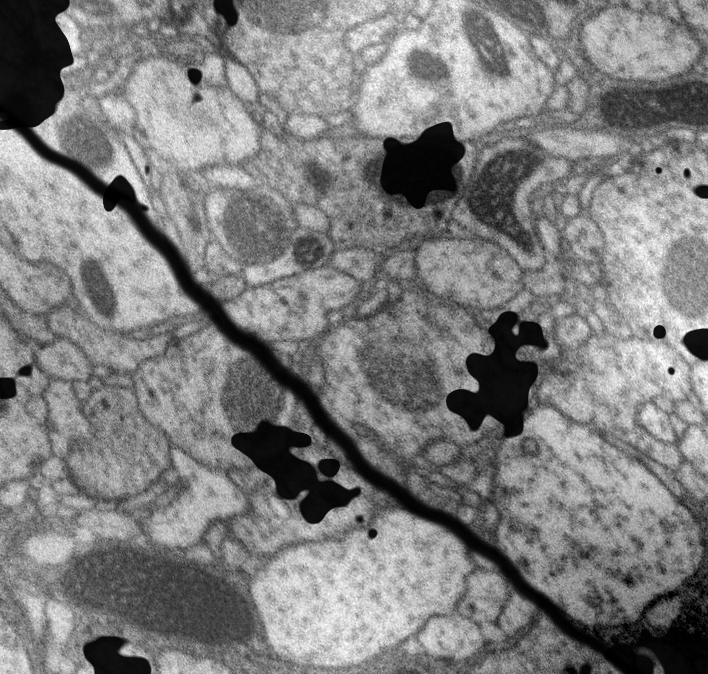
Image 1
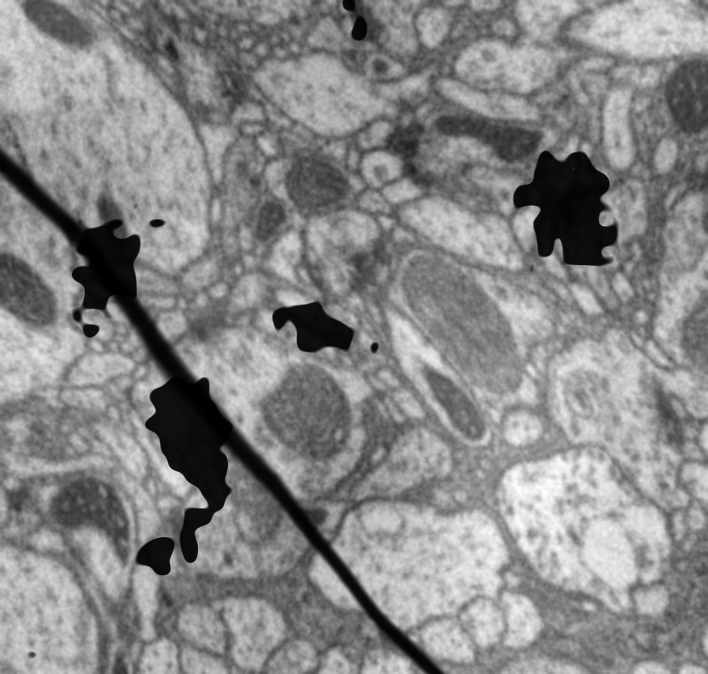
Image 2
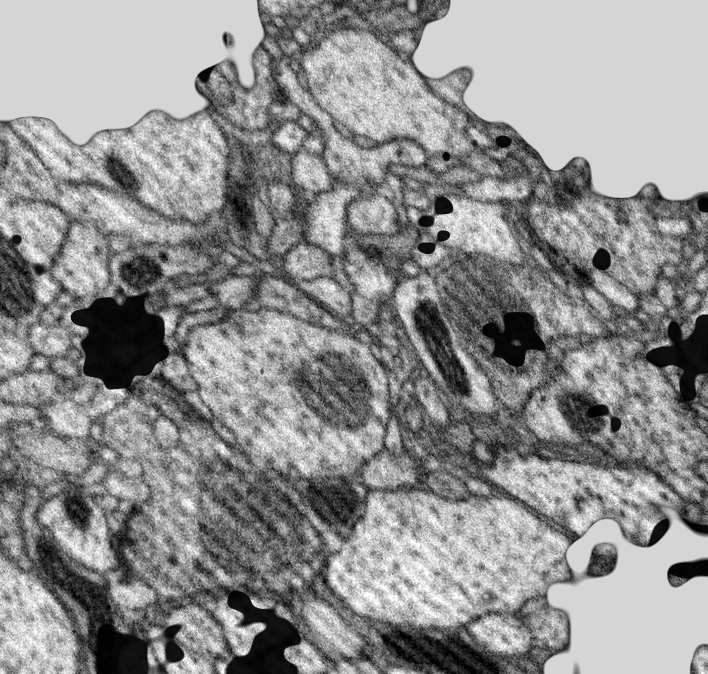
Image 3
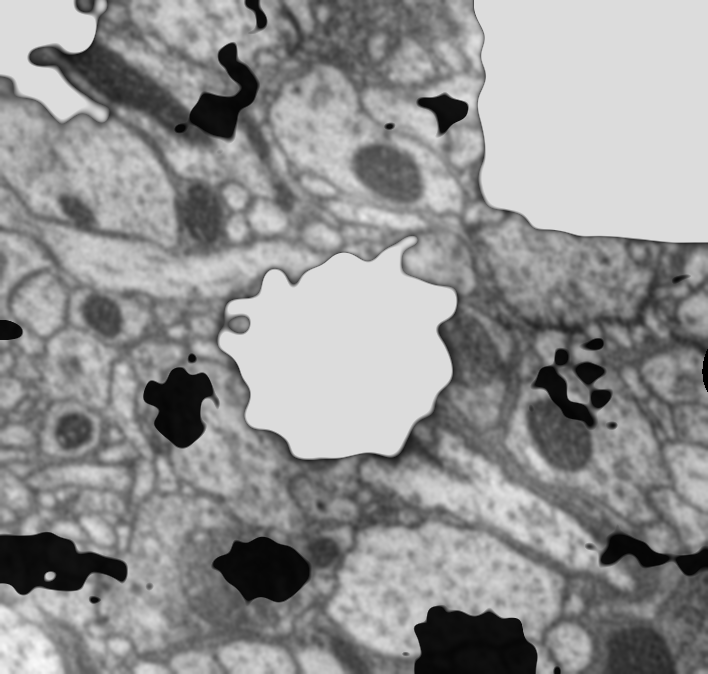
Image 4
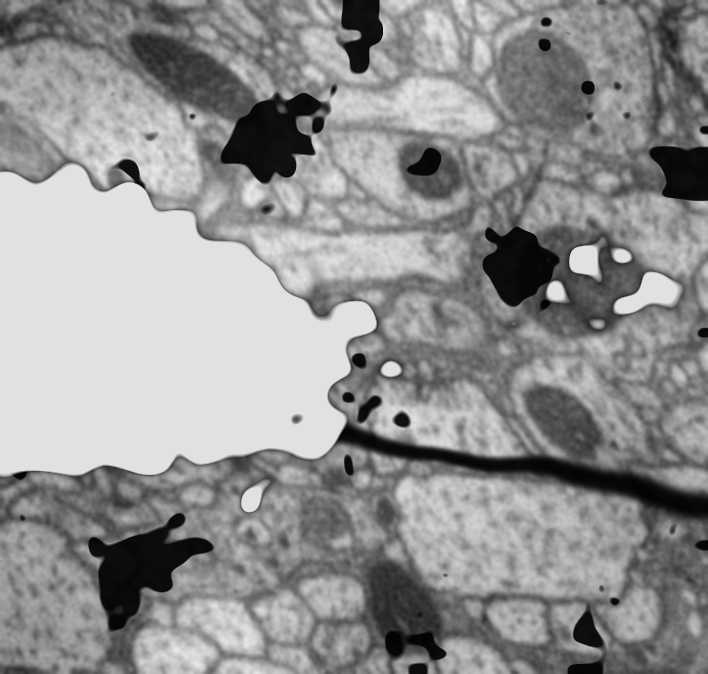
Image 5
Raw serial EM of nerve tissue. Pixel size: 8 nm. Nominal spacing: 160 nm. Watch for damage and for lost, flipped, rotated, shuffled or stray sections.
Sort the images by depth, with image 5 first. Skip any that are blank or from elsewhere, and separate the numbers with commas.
5, 4, 3, 2, 1

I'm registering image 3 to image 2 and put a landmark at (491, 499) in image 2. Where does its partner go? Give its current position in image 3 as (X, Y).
(511, 489)

